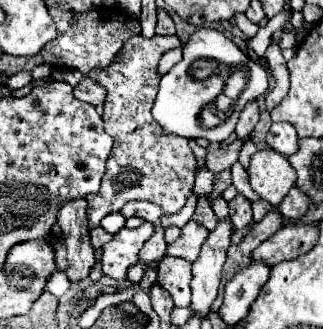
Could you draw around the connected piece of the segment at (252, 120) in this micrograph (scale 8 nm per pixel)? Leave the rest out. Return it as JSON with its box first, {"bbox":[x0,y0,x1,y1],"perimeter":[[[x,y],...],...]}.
{"bbox":[236,102,260,140],"perimeter":[[[250,102],[250,104],[242,110],[240,120],[238,120],[238,124],[236,124],[236,136],[238,136],[238,140],[250,136],[250,132],[254,130],[254,126],[256,126],[256,122],[258,122],[258,116],[260,116],[260,110],[258,110],[258,104],[256,104],[256,102]]]}

